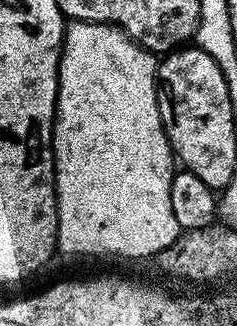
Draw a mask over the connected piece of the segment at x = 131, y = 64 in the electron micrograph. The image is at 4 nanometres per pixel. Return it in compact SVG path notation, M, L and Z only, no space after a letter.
M72 22L63 37L63 53L59 56L59 99L55 103L55 126L53 128L55 152L55 197L59 204L59 237L57 247L67 255L128 255L139 259L142 255L158 256L166 247L175 244L181 233L177 217L173 217L173 201L169 197L171 182L177 170L177 160L161 121L159 92L157 90L157 59L142 45L130 39L120 29L109 23Z

